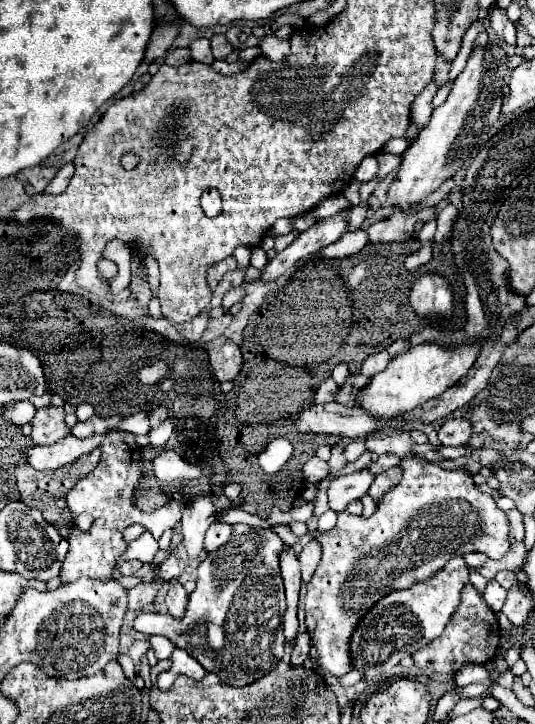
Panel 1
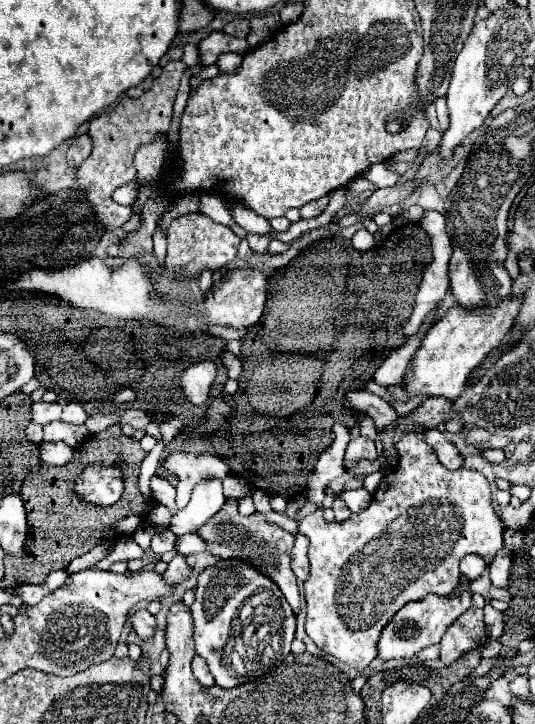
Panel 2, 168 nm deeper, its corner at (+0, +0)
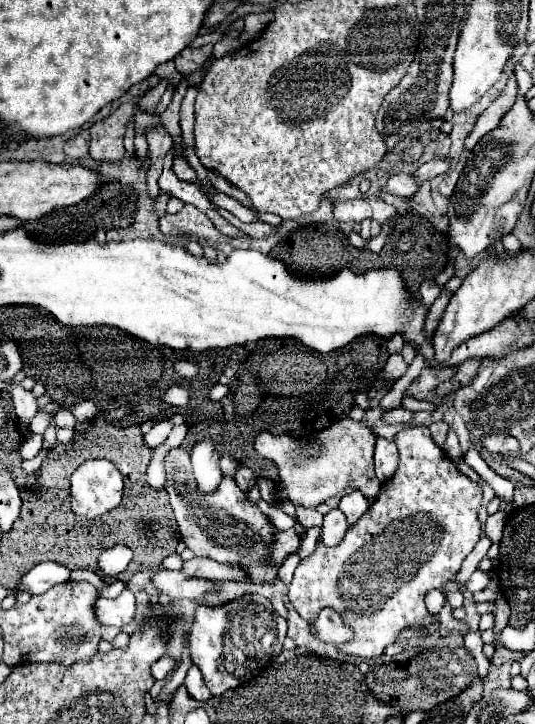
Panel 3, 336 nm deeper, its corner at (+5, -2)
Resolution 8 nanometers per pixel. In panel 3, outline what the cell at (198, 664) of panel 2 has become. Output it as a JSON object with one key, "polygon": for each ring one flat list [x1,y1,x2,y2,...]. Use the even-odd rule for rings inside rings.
{"polygon":[[195,665,189,669,189,673,185,677,185,687,187,687,187,693,197,701,209,701,211,699,211,691,207,689,207,685,205,685,205,681,203,681,203,677]]}

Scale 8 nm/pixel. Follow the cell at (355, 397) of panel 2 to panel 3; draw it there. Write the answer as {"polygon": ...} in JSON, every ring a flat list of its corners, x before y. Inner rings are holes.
{"polygon":[[379,437,375,445,375,473,381,483,385,483,393,475,393,471,397,469,397,461,399,461,397,447,391,441]]}

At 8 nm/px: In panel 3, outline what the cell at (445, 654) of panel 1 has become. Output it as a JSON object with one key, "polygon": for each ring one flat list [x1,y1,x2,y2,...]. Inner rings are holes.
{"polygon":[[443,605,441,613,439,613,439,631,441,631,443,637,445,637,447,633,451,633,451,631,459,631,461,635,465,635,467,627,463,627,461,621,453,619,453,609,451,609,449,605]]}

